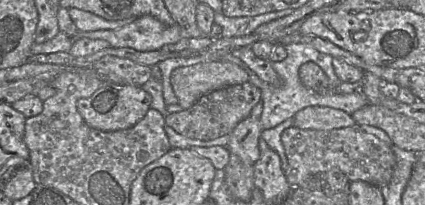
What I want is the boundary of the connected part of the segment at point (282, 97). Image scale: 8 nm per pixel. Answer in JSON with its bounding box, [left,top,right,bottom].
[242,43,369,173]

